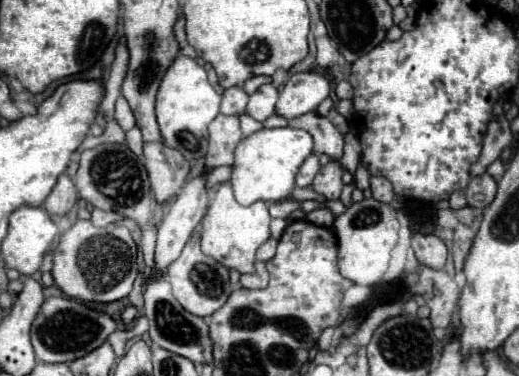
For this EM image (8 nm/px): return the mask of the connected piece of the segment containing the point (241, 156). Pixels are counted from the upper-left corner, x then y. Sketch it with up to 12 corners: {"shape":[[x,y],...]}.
{"shape":[[261,129],[235,149],[241,205],[287,199],[313,137]]}

